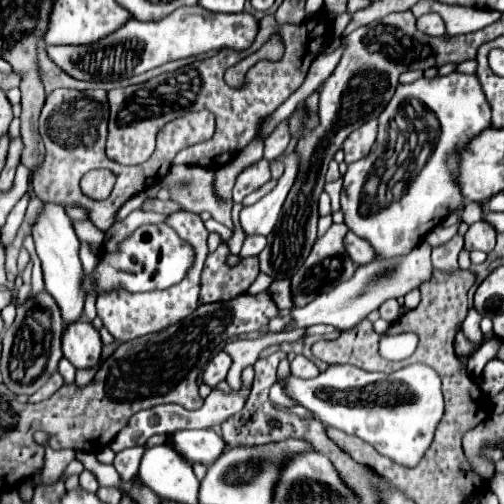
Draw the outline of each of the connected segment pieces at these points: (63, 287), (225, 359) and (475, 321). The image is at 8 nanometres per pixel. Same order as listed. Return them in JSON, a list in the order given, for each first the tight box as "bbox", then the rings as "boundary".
[{"bbox":[32,204,84,326],"boundary":[[[44,204],[42,214],[32,230],[32,238],[36,244],[36,254],[42,262],[44,270],[44,284],[46,290],[52,294],[52,298],[58,302],[62,310],[64,326],[70,326],[82,318],[84,312],[84,268],[80,262],[80,240],[72,228],[72,222],[66,218],[66,212],[56,204]]]},{"bbox":[202,350,232,388],"boundary":[[[224,350],[218,352],[218,354],[208,362],[208,366],[206,366],[206,370],[204,370],[204,378],[202,378],[202,382],[210,384],[212,388],[218,386],[222,380],[226,380],[226,374],[228,374],[230,366],[232,366],[232,358],[230,358],[230,354],[226,354]]]},{"bbox":[462,307,484,346],"boundary":[[[471,307],[468,310],[464,324],[462,324],[462,332],[464,332],[464,336],[466,336],[472,344],[476,344],[476,346],[482,346],[482,344],[484,344],[484,334],[482,334],[482,330],[480,330],[480,322],[482,318],[482,314],[480,314],[474,307]]]}]

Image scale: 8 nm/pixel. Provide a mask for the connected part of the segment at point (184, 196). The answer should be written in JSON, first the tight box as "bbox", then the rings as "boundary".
{"bbox":[164,166,234,228],"boundary":[[[172,166],[170,174],[164,180],[172,186],[176,182],[188,180],[184,188],[174,186],[170,190],[170,198],[190,212],[200,214],[208,210],[218,222],[226,224],[228,228],[234,226],[230,218],[232,200],[222,200],[218,194],[214,194],[214,170],[202,166]]]}

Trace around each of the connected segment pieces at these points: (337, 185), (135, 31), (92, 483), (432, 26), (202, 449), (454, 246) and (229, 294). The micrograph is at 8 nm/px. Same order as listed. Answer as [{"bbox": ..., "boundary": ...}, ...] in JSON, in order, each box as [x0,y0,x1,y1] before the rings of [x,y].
[{"bbox":[324,180,342,212],"boundary":[[[336,180],[336,182],[332,182],[332,184],[326,184],[326,186],[324,186],[324,190],[328,192],[328,196],[334,200],[334,210],[332,210],[332,212],[338,212],[338,210],[340,210],[340,202],[338,202],[340,188],[342,188],[342,180]]]},{"bbox":[48,6,260,80],"boundary":[[[184,6],[156,22],[130,18],[122,30],[116,30],[110,38],[102,38],[102,42],[94,42],[94,46],[48,46],[48,56],[66,74],[78,80],[122,80],[188,56],[200,56],[224,48],[238,52],[246,50],[258,34],[258,24],[260,22],[248,12],[214,14],[202,6]]]},{"bbox":[80,470,98,492],"boundary":[[[84,470],[84,472],[80,474],[80,486],[82,486],[84,490],[88,490],[88,492],[96,492],[96,490],[98,490],[98,478],[96,478],[90,470]]]},{"bbox":[418,14,446,36],"boundary":[[[438,14],[420,16],[418,18],[418,30],[422,30],[424,34],[430,34],[430,36],[444,36],[446,34],[446,26]]]},{"bbox":[172,430,228,466],"boundary":[[[180,430],[172,434],[174,446],[190,462],[200,462],[210,466],[216,462],[228,448],[226,440],[214,430]]]},{"bbox":[432,236,464,270],"boundary":[[[454,236],[450,242],[432,248],[432,264],[440,270],[454,270],[458,268],[458,254],[464,246],[464,238],[462,236]]]},{"bbox":[200,242,260,302],"boundary":[[[226,242],[208,254],[202,272],[202,294],[200,302],[216,302],[234,298],[234,294],[246,292],[246,288],[260,274],[258,258],[246,256],[238,264],[228,264],[230,248]]]}]

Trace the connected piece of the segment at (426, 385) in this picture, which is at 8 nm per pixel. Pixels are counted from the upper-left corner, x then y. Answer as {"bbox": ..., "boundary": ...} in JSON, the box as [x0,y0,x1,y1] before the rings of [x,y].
{"bbox":[284,364,444,468],"boundary":[[[348,364],[330,366],[314,380],[290,376],[284,390],[326,426],[366,440],[380,454],[408,468],[422,460],[444,416],[440,378],[432,368],[422,364],[412,364],[392,374],[366,372]]]}

